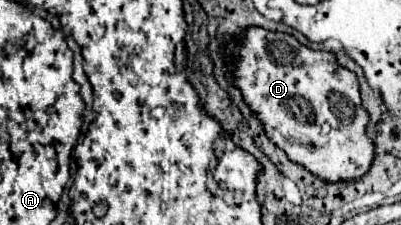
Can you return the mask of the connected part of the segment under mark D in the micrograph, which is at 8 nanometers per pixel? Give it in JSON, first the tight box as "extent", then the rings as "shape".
{"extent":[227,27,375,183],"shape":[[[249,27],[245,39],[229,41],[227,49],[237,57],[235,65],[235,85],[241,89],[243,99],[251,105],[251,109],[261,119],[267,137],[281,147],[287,157],[317,175],[325,183],[341,183],[361,179],[373,159],[375,159],[375,143],[367,135],[369,113],[361,105],[359,81],[353,71],[341,67],[337,63],[335,53],[329,51],[313,51],[301,45],[293,35],[273,33],[261,27]]]}

